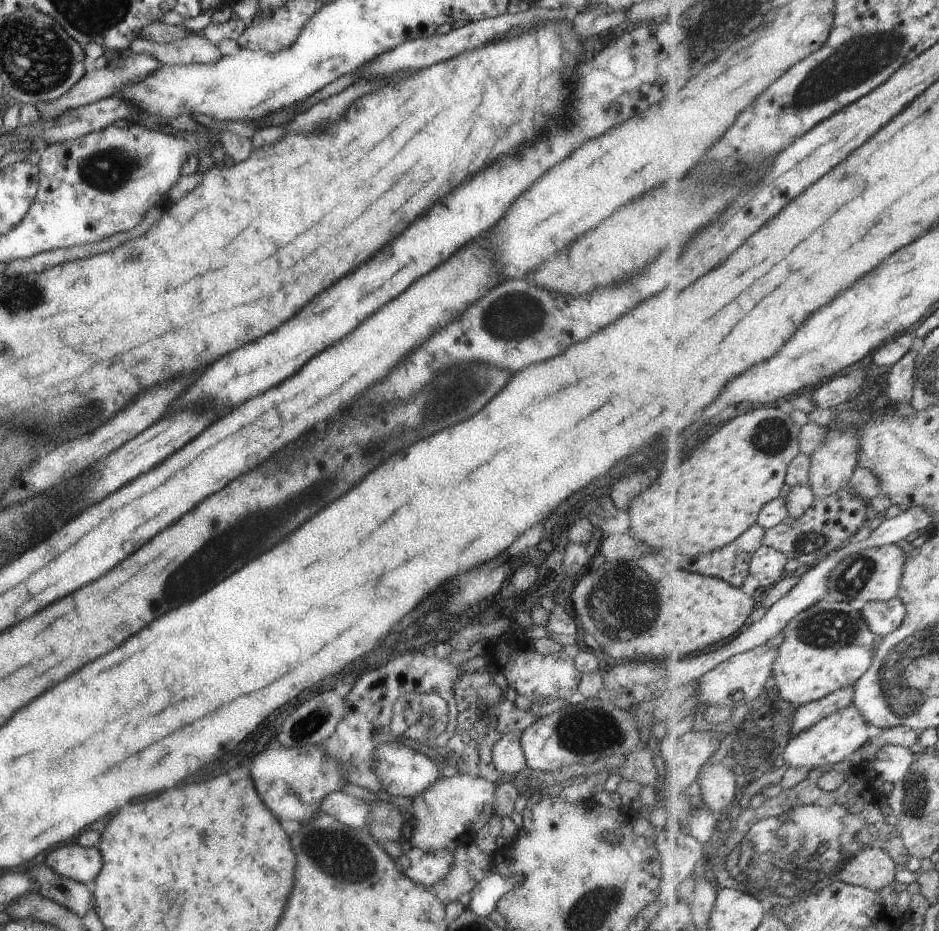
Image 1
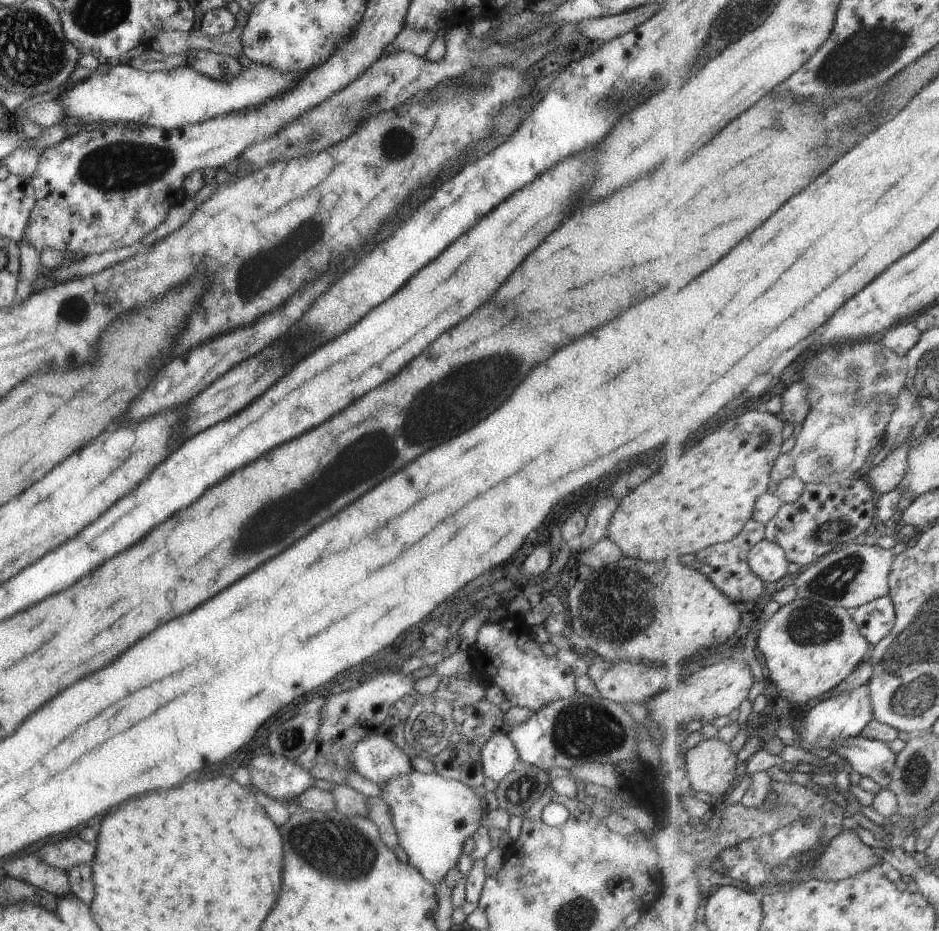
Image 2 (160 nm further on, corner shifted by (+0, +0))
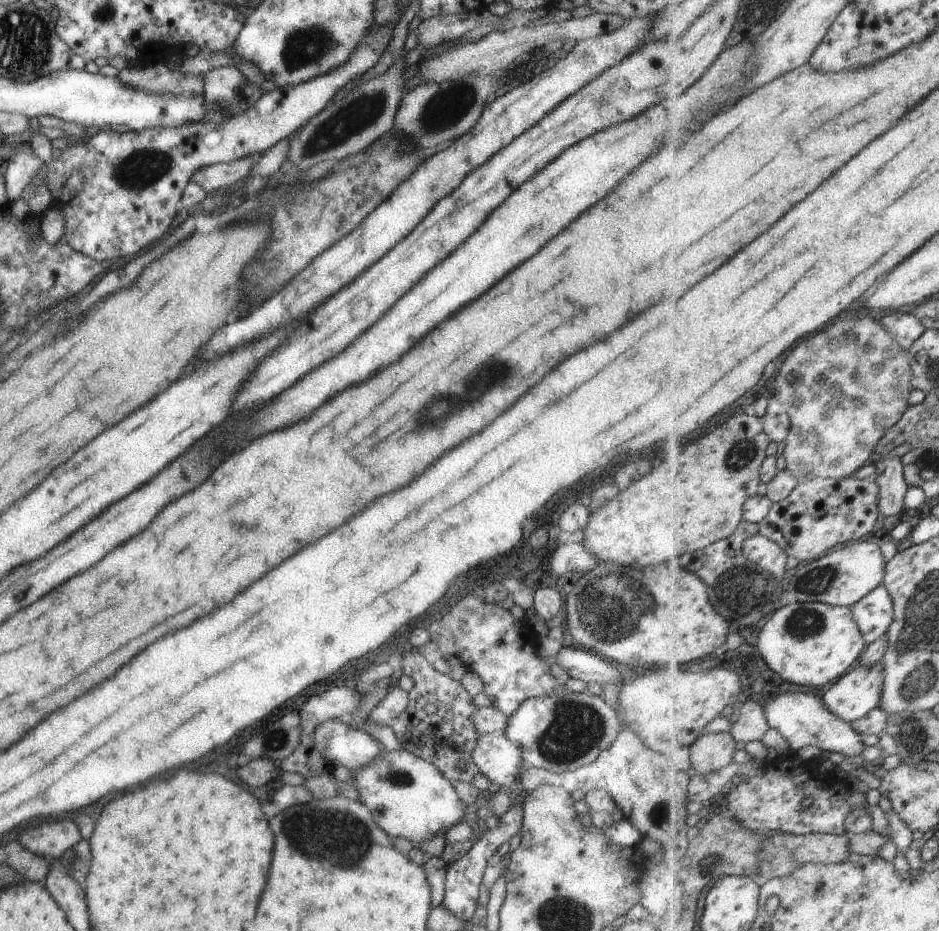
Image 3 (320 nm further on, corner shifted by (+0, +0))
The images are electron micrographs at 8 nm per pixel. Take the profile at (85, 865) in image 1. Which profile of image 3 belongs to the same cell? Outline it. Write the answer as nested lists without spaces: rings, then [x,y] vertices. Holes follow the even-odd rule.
[[[51,820],[21,832],[19,842],[36,855],[57,859],[63,851],[79,841],[79,832],[69,820]]]

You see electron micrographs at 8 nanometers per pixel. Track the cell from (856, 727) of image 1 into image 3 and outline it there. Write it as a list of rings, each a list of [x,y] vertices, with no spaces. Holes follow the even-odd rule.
[[[883,661],[871,668],[858,664],[822,697],[829,712],[853,724],[880,707],[883,693]]]

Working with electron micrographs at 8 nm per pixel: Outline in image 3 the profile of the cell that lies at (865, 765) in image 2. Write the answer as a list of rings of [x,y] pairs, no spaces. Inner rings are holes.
[[[785,692],[772,695],[764,702],[763,708],[771,729],[777,730],[794,752],[805,746],[813,746],[821,751],[841,753],[845,758],[850,758],[861,757],[861,752],[867,748],[867,744],[863,742],[863,735],[856,732],[851,723],[829,712],[822,698],[811,692]]]

